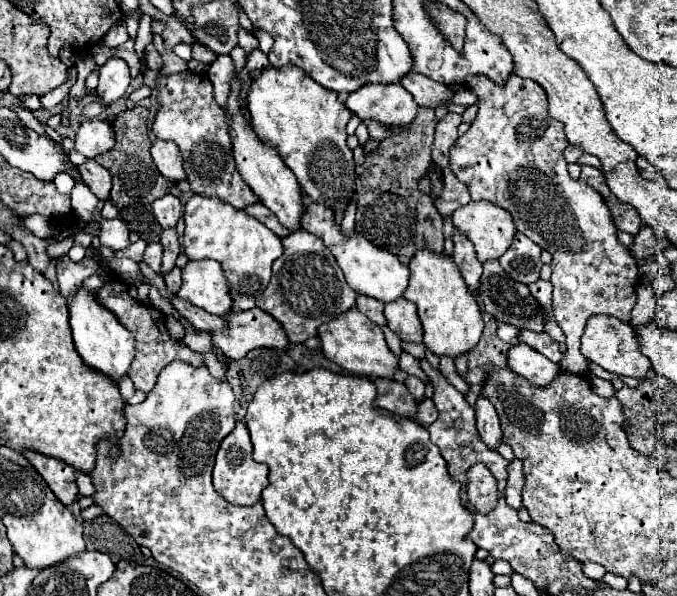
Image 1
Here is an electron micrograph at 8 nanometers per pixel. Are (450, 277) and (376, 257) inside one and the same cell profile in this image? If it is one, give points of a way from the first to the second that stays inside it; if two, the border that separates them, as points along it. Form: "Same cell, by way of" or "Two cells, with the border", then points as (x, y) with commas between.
Two cells, with the border (403, 297), (404, 290), (408, 287), (409, 284), (410, 275), (410, 269), (408, 268), (406, 262)

